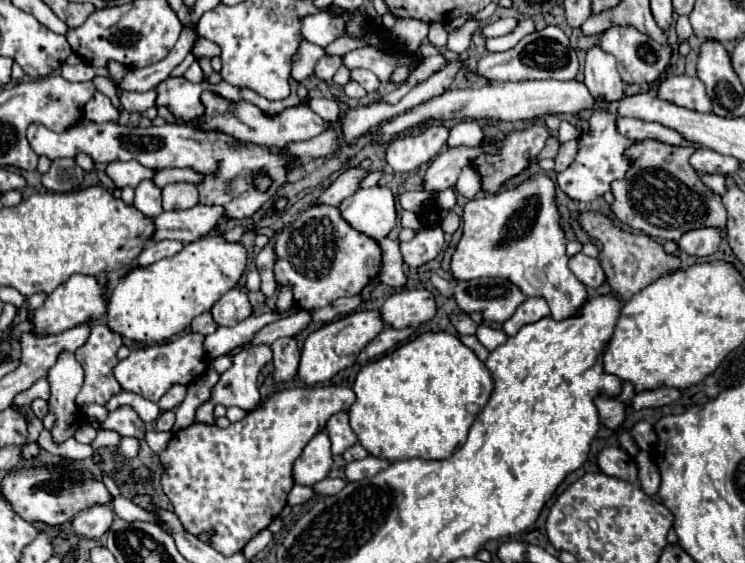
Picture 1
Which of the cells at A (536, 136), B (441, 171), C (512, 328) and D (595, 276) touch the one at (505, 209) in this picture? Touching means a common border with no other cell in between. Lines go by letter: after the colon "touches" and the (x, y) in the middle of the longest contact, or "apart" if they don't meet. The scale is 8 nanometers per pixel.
A: touches (494, 192)
B: apart
C: touches (545, 300)
D: touches (573, 273)

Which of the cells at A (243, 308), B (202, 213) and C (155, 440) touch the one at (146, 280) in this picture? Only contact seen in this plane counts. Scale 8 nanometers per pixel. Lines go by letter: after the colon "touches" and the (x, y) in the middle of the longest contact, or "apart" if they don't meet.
A: touches (223, 294)
B: touches (197, 238)
C: apart

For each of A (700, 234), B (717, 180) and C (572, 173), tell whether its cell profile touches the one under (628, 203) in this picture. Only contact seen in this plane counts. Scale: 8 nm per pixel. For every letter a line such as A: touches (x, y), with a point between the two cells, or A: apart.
A: touches (702, 226)
B: touches (707, 186)
C: touches (627, 169)

